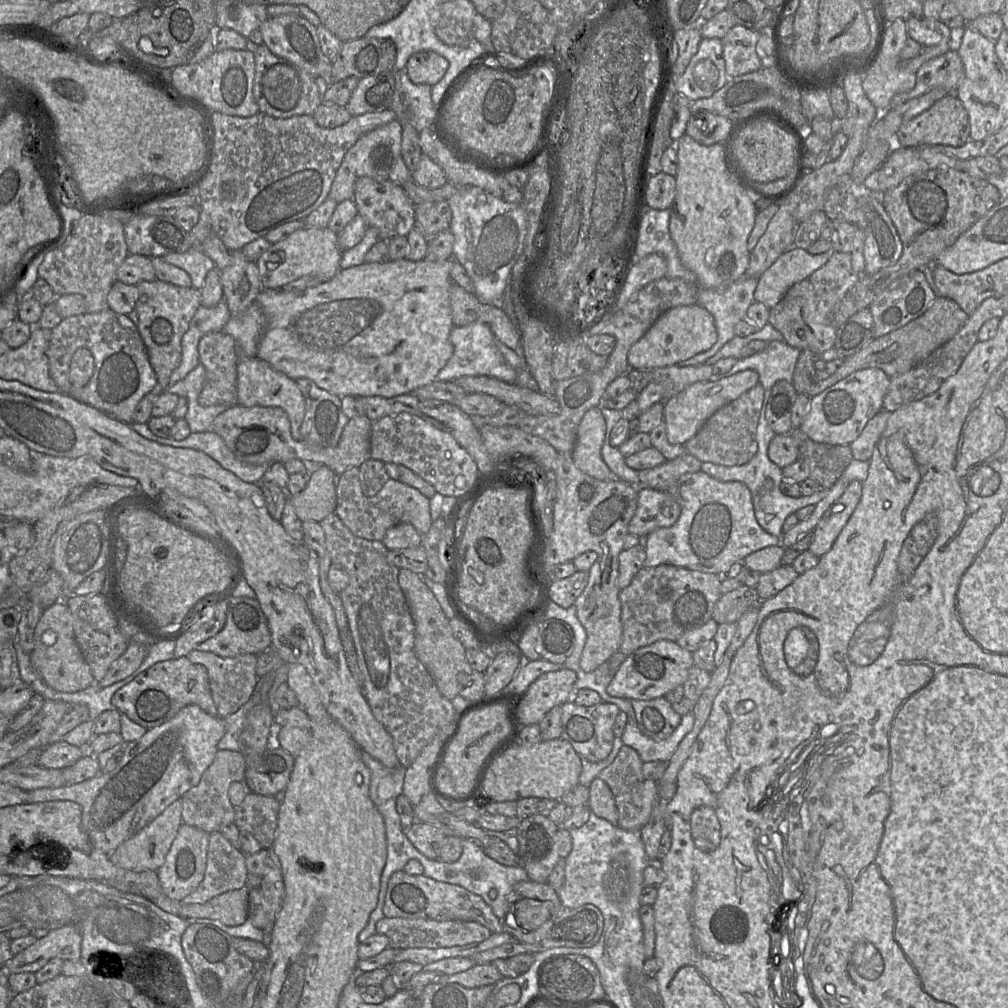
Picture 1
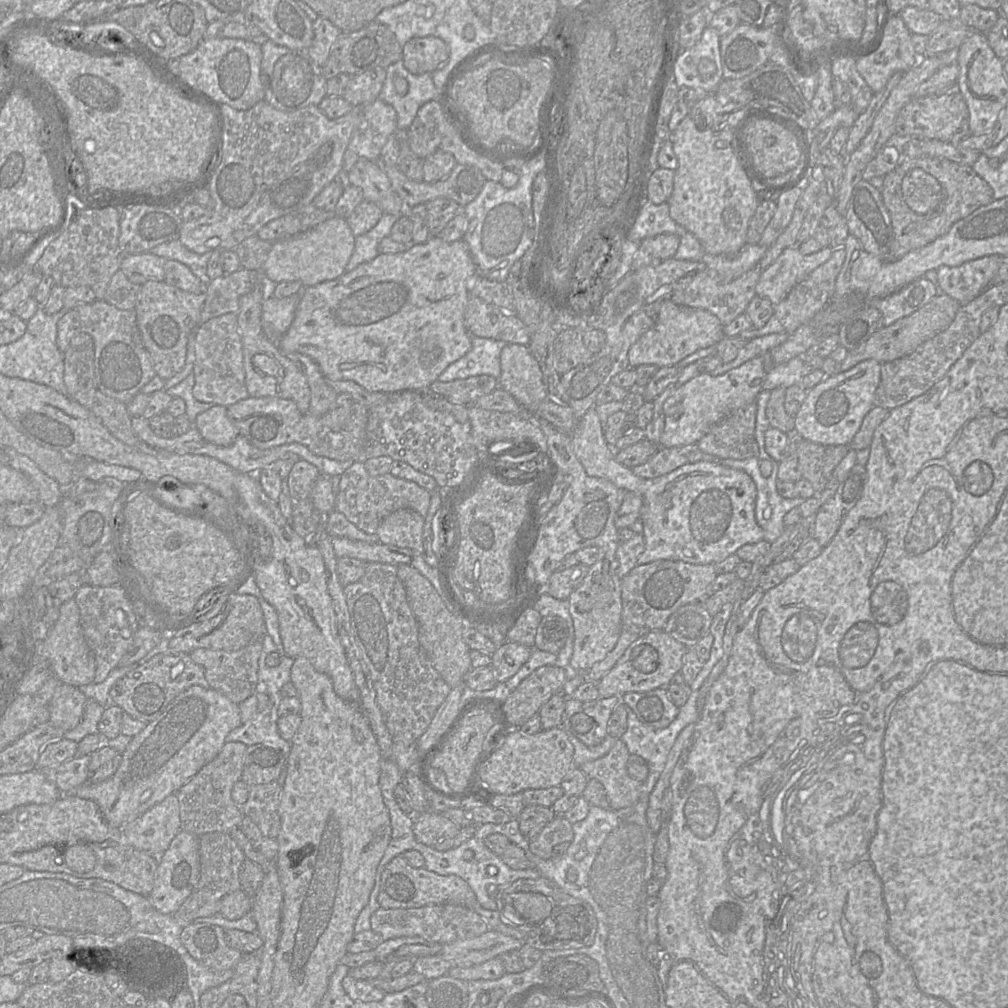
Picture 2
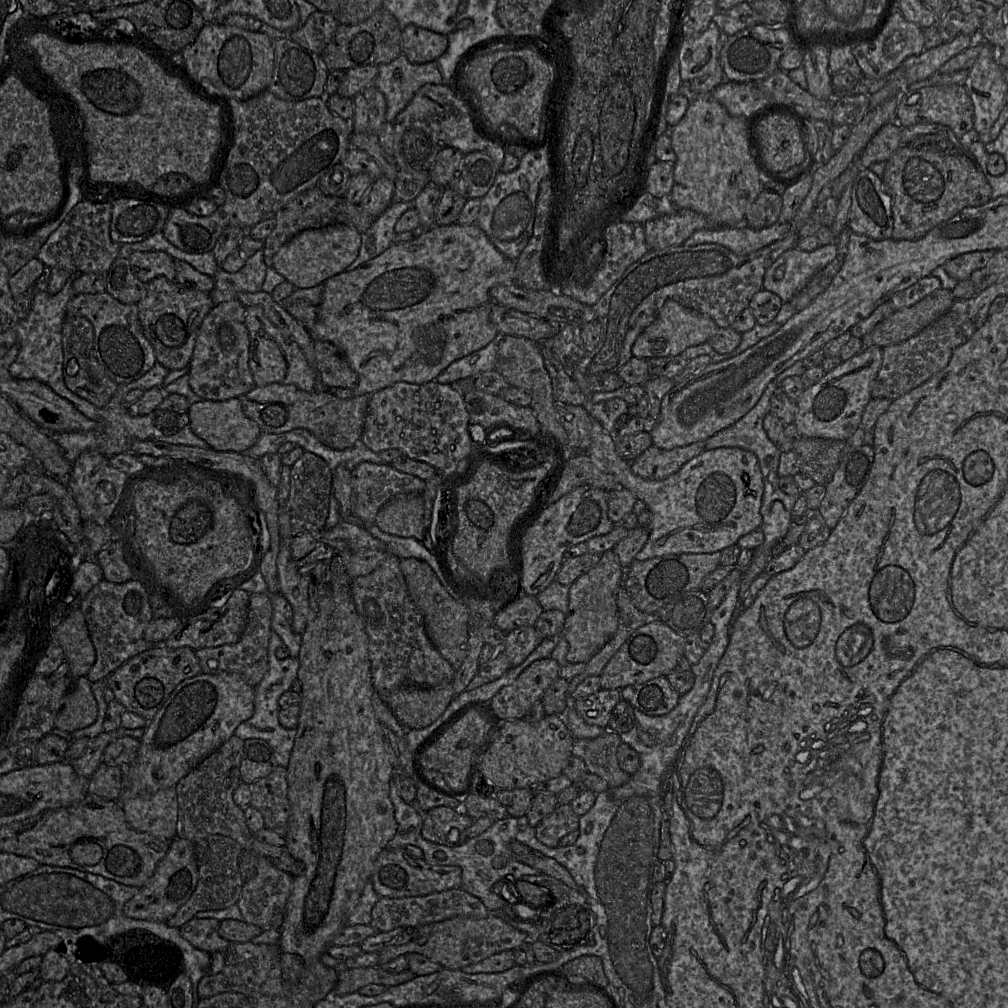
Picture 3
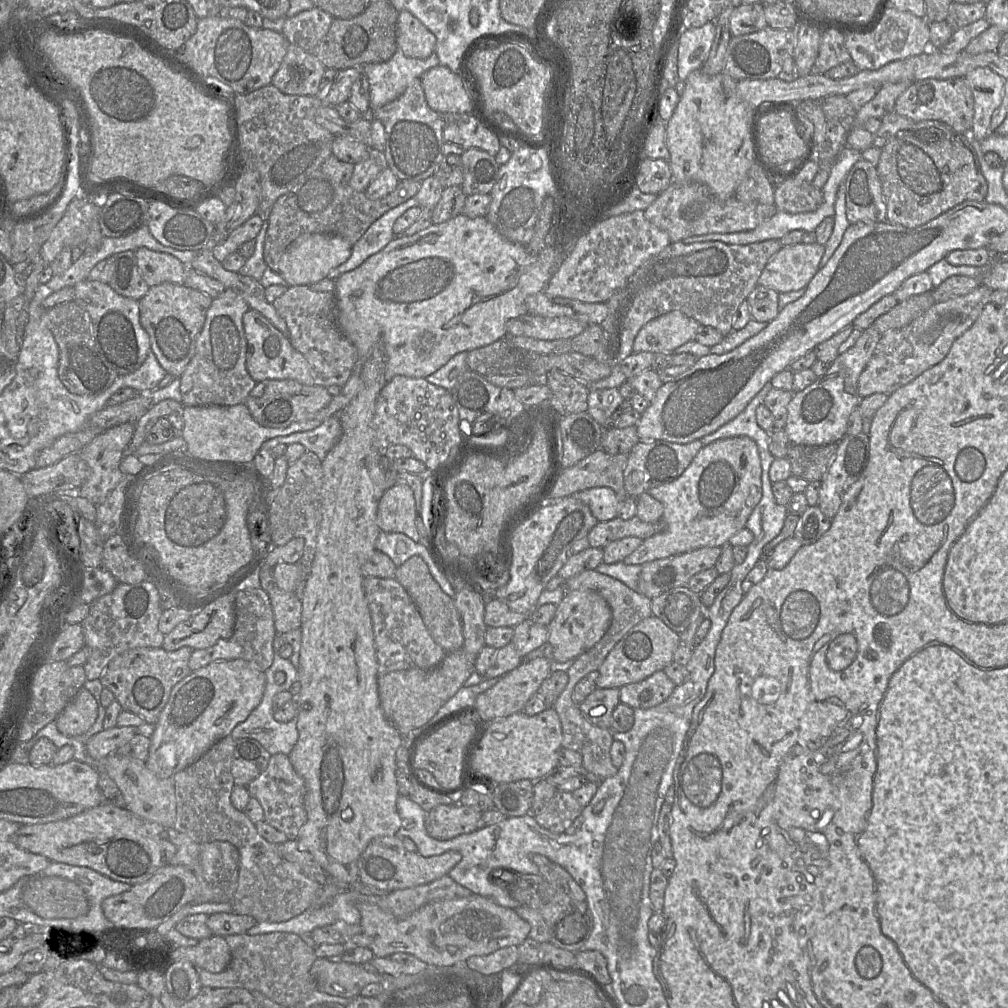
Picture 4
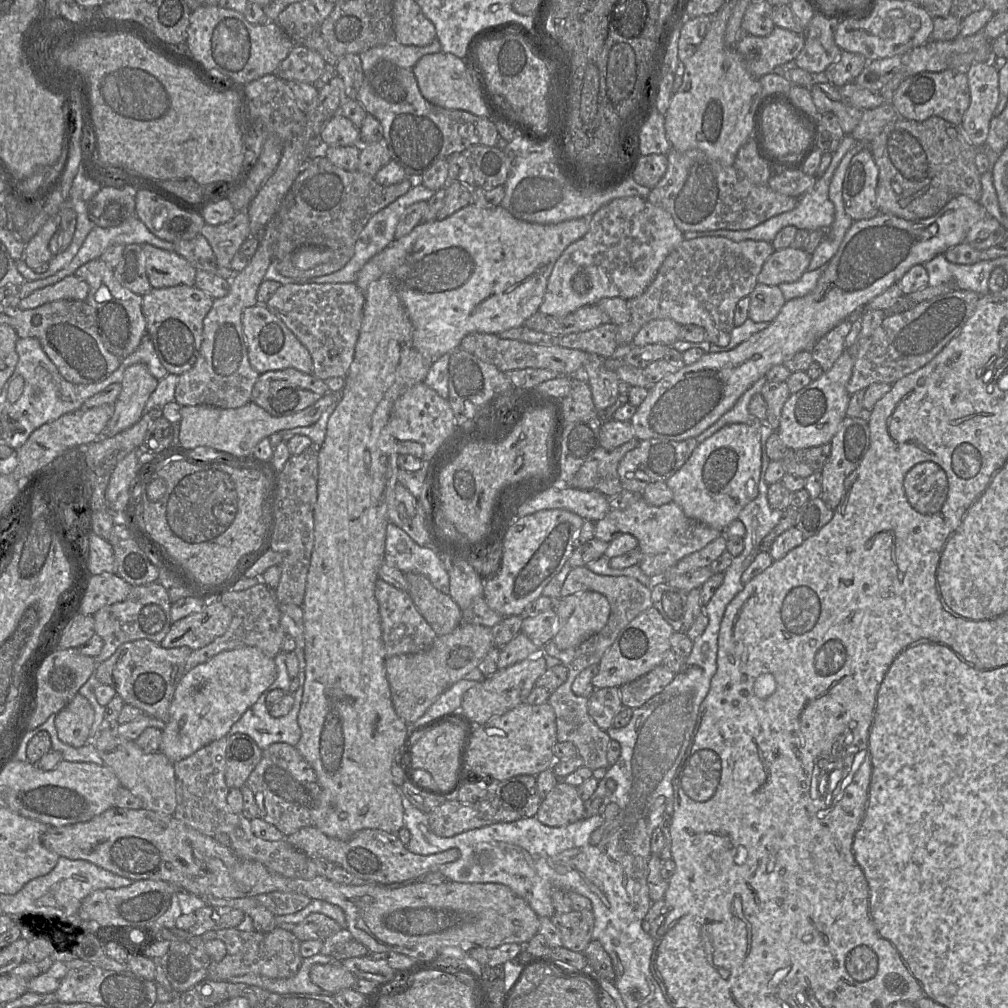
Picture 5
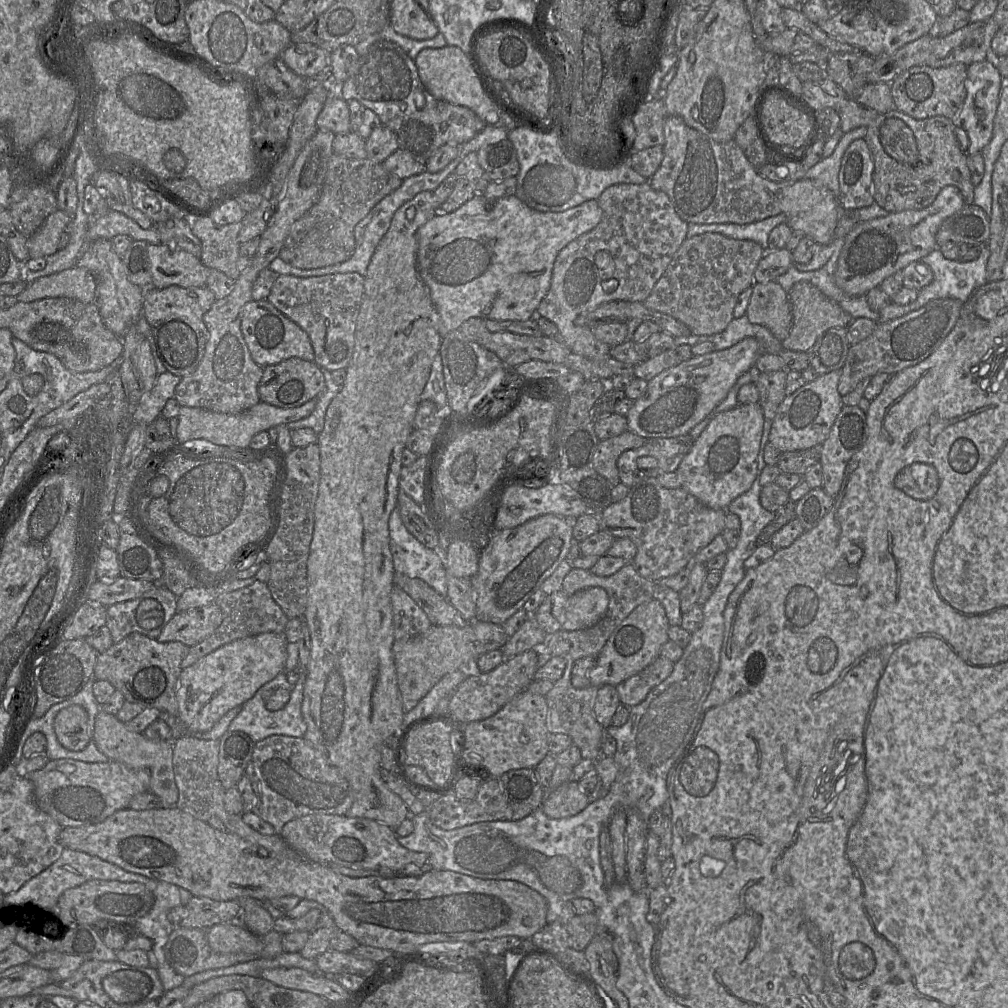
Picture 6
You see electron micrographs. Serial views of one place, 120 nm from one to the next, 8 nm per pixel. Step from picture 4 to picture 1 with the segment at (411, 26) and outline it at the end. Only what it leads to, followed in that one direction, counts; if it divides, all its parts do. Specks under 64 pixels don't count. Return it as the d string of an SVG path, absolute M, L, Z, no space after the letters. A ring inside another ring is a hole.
M421 51L409 57L405 69L413 83L433 86L443 78L448 67L448 60L438 53Z

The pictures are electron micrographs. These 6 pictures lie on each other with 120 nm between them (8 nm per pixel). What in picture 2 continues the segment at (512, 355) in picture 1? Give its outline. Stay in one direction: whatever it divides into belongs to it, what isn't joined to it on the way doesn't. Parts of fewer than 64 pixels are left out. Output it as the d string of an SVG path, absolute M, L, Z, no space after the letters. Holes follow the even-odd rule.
M471 335L472 348L459 360L450 364L438 377L440 382L448 382L456 379L466 379L478 375L491 375L498 379L501 375L500 354L507 345L505 341L490 338L482 338Z

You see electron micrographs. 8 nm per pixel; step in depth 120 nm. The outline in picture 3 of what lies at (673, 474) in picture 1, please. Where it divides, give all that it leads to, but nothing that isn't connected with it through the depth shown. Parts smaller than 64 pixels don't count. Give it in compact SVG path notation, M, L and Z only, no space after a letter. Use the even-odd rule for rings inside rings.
M705 441L662 449L654 445L630 463L634 474L647 480L663 480L676 473L686 462L705 450Z

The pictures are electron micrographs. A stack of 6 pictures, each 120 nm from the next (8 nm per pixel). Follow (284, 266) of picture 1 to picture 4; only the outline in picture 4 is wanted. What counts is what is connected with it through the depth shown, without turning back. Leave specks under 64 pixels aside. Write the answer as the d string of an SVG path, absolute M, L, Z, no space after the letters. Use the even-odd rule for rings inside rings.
M302 234L282 254L278 274L286 281L287 286L312 285L327 278L332 269L346 262L351 256L352 247L348 240L339 235Z

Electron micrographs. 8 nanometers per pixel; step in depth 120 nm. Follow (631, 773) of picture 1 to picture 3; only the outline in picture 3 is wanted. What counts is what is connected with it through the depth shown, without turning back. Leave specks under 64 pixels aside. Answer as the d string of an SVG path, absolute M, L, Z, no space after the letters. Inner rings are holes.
M607 730L593 739L574 739L571 753L585 762L589 773L600 776L609 787L616 788L631 777L618 764L617 749L621 743L618 733Z

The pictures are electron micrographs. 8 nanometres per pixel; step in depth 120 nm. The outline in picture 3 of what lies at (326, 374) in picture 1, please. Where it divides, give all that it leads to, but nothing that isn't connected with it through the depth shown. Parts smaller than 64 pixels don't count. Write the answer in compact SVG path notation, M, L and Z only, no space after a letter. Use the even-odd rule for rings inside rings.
M454 223L446 226L432 226L417 238L406 242L393 243L377 257L361 264L354 270L344 271L323 283L321 303L318 305L318 316L314 326L309 330L313 340L323 340L332 343L349 363L358 376L357 386L353 396L371 395L374 392L392 386L397 382L423 384L435 381L437 376L452 362L459 360L477 350L484 348L499 334L497 327L490 319L494 303L489 291L495 285L515 282L516 261L505 257L488 239L484 231L477 225L460 225Z

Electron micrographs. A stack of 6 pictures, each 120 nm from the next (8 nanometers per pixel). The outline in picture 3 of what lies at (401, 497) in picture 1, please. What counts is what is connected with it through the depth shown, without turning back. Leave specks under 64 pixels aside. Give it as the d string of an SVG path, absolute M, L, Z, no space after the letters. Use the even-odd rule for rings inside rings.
M362 462L351 469L352 514L363 522L367 531L375 525L375 518L380 508L394 495L400 493L419 493L425 489L425 481L394 469L390 464Z

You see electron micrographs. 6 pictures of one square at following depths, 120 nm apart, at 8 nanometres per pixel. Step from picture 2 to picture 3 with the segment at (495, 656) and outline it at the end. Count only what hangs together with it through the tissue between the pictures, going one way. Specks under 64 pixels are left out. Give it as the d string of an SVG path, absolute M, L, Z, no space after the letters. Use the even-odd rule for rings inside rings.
M535 626L518 627L507 633L504 645L498 651L506 654L510 668L513 668L521 664L543 639Z

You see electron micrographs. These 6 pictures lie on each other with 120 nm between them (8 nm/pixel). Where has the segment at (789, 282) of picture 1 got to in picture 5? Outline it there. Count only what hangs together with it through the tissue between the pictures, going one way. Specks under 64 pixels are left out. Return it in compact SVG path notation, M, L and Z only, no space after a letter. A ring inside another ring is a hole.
M803 248L775 250L764 262L757 282L769 286L795 282L807 271L811 258Z

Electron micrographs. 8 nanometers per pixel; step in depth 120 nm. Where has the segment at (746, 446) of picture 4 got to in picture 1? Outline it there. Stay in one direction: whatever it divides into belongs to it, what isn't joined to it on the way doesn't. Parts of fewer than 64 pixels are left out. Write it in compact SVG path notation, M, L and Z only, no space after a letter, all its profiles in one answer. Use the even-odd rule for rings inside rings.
M599 406L589 409L577 430L572 451L574 464L585 474L599 480L618 481L620 478L604 462L601 449L606 432L606 421ZM703 471L686 473L667 490L681 507L678 520L670 527L647 535L644 567L669 564L705 573L729 570L735 562L762 548L781 545L781 537L766 532L758 523L748 487L738 481L719 481Z

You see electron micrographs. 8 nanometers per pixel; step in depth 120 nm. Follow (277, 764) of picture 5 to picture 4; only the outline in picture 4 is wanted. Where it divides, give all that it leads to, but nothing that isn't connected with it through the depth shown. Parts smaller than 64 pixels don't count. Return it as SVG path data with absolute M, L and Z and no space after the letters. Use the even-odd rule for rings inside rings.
M271 755L267 768L247 785L251 797L255 797L264 811L264 820L283 832L289 840L296 840L301 827L307 820L304 806L305 783L293 768L288 755Z

